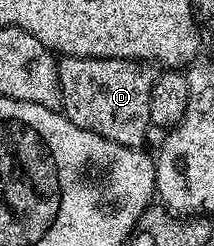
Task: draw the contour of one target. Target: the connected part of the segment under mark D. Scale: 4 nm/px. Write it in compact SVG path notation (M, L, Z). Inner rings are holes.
M63 57L59 61L59 82L63 96L61 112L77 123L77 127L85 127L85 131L93 131L125 147L140 148L146 142L152 124L149 99L153 95L156 76L156 66L150 61L134 61L128 57Z

